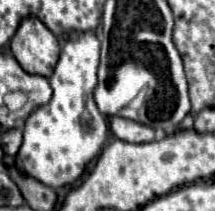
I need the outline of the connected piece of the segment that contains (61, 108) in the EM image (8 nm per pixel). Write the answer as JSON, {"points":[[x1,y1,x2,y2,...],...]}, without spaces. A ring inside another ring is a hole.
{"points":[[94,31,68,39,50,77,50,85,54,89,50,103,36,109,26,119,24,143,16,155,16,167,48,187,74,183,84,173,86,165,102,151,108,137,108,121,92,99,92,91,98,83,98,57,100,41]]}

